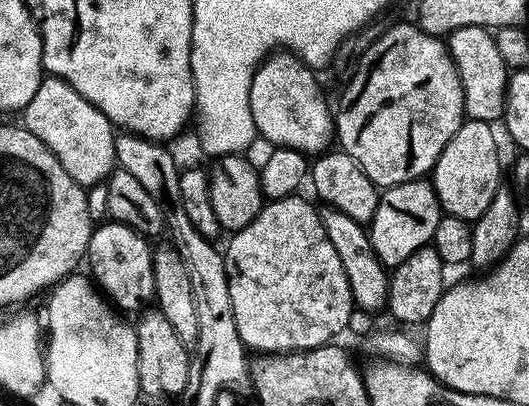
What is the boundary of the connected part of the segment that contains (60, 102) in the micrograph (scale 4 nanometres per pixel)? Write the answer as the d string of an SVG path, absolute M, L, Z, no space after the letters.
M46 75L41 81L39 90L35 90L35 98L23 110L23 127L39 142L43 142L59 158L63 170L75 178L82 186L102 183L115 168L115 142L117 136L110 120L79 90L63 82L58 76Z

